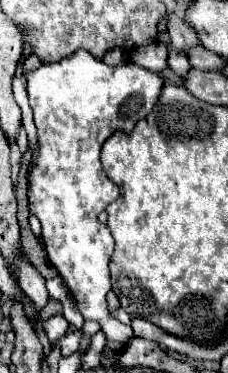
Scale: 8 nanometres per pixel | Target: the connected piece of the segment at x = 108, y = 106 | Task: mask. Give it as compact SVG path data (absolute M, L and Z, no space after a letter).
M77 50L73 56L63 58L55 64L43 64L37 70L29 70L23 74L27 80L29 104L33 108L35 128L37 128L37 158L33 168L27 176L29 190L27 190L27 208L35 214L43 224L43 244L49 258L49 264L59 270L67 288L77 300L79 312L87 320L101 322L101 328L109 342L127 344L133 338L131 326L113 320L107 310L105 294L111 290L109 278L109 258L113 254L113 238L105 224L97 220L99 212L107 208L113 200L119 198L119 186L107 178L103 172L99 152L101 144L117 130L129 134L137 120L145 118L151 108L155 106L163 80L159 74L149 72L137 64L121 64L121 66L107 66L99 58L91 56L85 50Z

